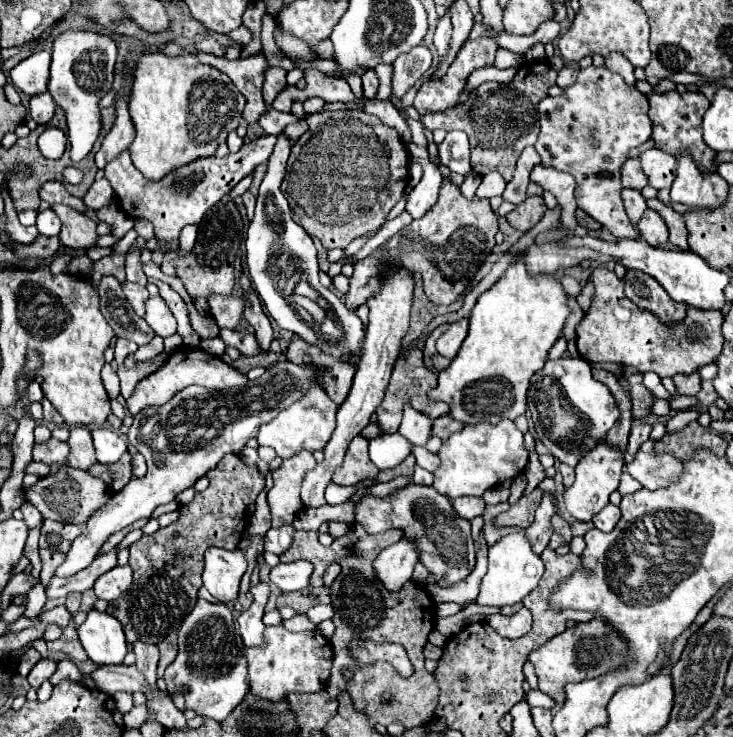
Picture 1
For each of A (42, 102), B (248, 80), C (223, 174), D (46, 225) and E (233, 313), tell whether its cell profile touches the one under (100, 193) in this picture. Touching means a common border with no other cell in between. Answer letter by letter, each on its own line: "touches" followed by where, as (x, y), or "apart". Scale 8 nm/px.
A: apart
B: apart
C: touches (111, 187)
D: apart
E: apart

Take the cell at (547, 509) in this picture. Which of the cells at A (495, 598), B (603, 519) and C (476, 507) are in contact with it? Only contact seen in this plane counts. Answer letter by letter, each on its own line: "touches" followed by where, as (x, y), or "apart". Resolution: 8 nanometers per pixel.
A: touches (530, 543)
B: apart
C: apart

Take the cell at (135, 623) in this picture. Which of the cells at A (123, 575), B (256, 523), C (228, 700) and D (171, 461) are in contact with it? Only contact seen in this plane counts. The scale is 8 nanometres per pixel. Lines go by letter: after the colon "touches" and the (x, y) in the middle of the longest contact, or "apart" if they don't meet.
A: touches (129, 587)
B: touches (246, 521)
C: touches (187, 615)
D: touches (219, 461)

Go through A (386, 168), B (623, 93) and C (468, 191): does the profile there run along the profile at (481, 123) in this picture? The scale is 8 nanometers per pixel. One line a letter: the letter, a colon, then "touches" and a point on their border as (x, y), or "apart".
A: apart
B: touches (537, 119)
C: touches (476, 173)

